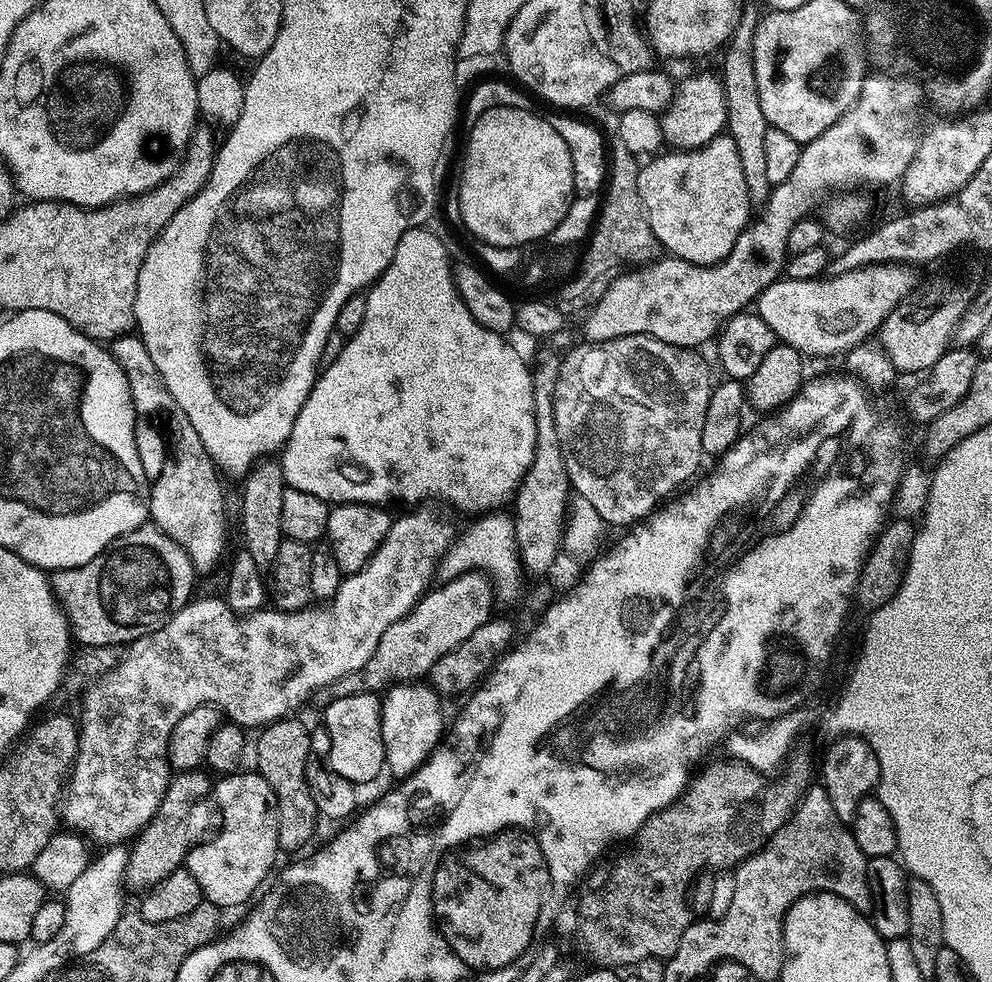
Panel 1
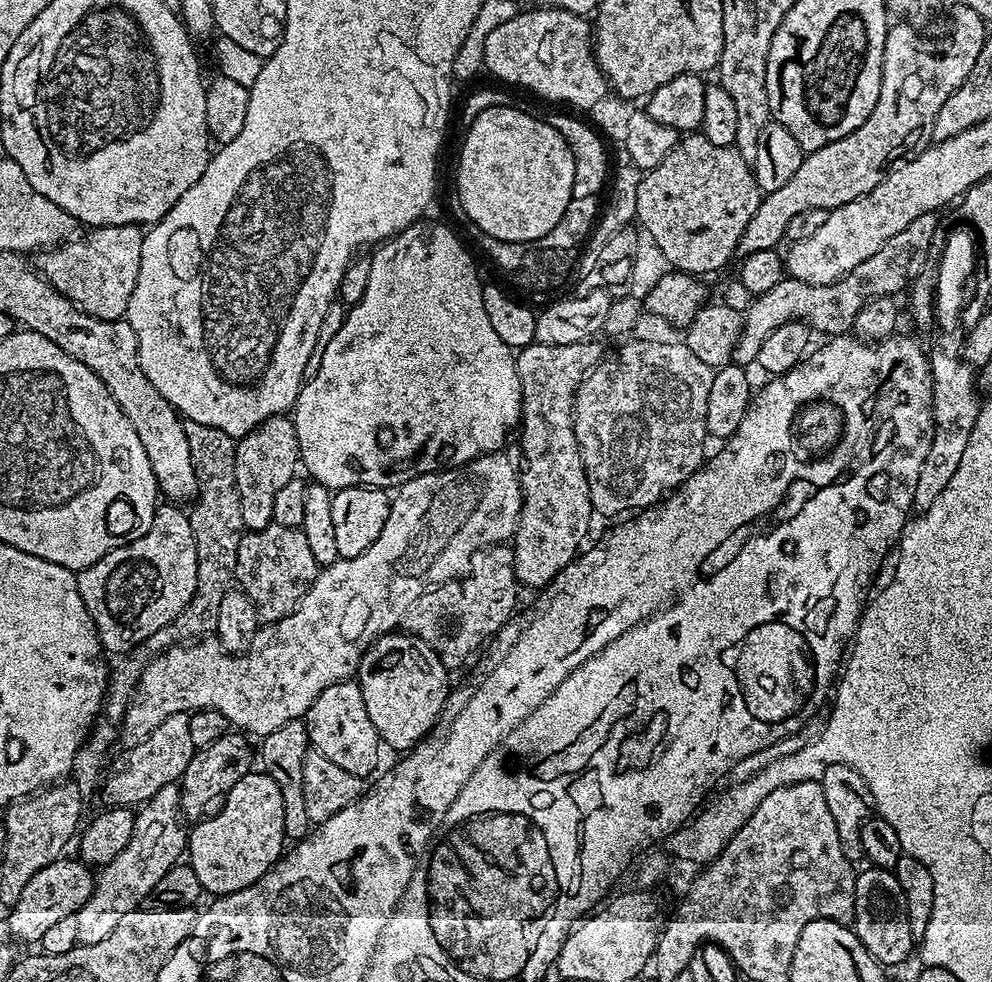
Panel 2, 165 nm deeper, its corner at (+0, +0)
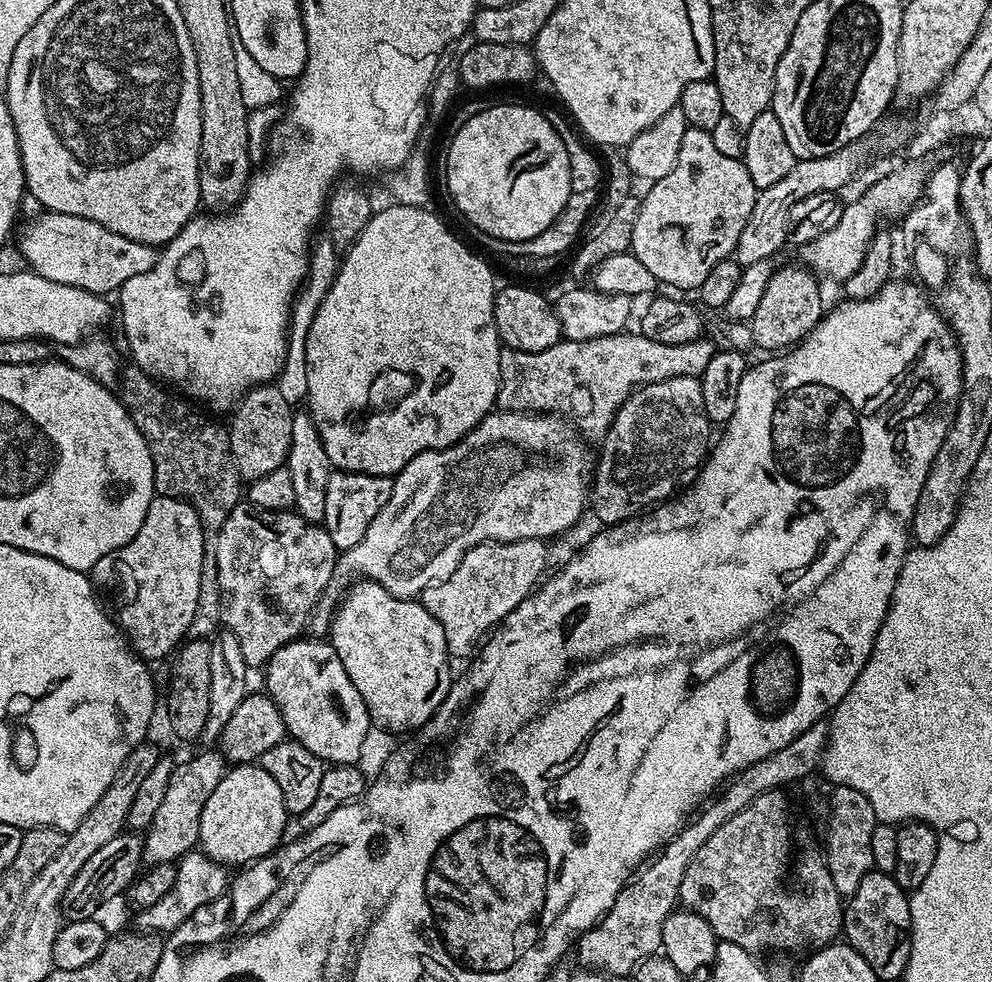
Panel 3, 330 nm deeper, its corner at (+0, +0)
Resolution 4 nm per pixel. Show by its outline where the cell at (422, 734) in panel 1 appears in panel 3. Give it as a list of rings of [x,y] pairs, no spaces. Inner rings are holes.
[[[373,580],[355,581],[343,596],[332,617],[330,643],[338,658],[342,658],[342,666],[346,666],[350,682],[354,682],[358,694],[362,694],[362,702],[366,702],[369,721],[388,732],[408,734],[421,728],[447,698],[454,679],[454,672],[448,669],[450,653],[446,646],[446,634],[442,634],[438,618],[434,618],[434,614],[430,614],[419,599],[390,594],[390,590]]]

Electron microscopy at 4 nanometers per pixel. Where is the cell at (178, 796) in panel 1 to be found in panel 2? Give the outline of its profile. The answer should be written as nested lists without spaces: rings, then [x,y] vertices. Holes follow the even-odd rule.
[[[229,730],[222,738],[210,742],[210,746],[196,749],[196,753],[190,758],[190,766],[186,766],[186,770],[180,775],[178,781],[180,811],[185,821],[199,821],[209,811],[208,804],[214,803],[215,805],[217,801],[227,796],[240,776],[253,771],[252,752],[254,756],[254,748],[248,745],[248,740],[249,737],[245,733],[239,730]]]

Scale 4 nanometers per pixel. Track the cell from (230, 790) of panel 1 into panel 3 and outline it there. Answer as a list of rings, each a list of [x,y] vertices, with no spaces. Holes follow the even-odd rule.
[[[259,763],[238,764],[225,771],[222,782],[214,786],[214,794],[210,794],[206,806],[202,806],[198,848],[219,864],[247,866],[281,847],[288,820],[290,814],[286,802],[282,802],[278,782],[274,782]]]

